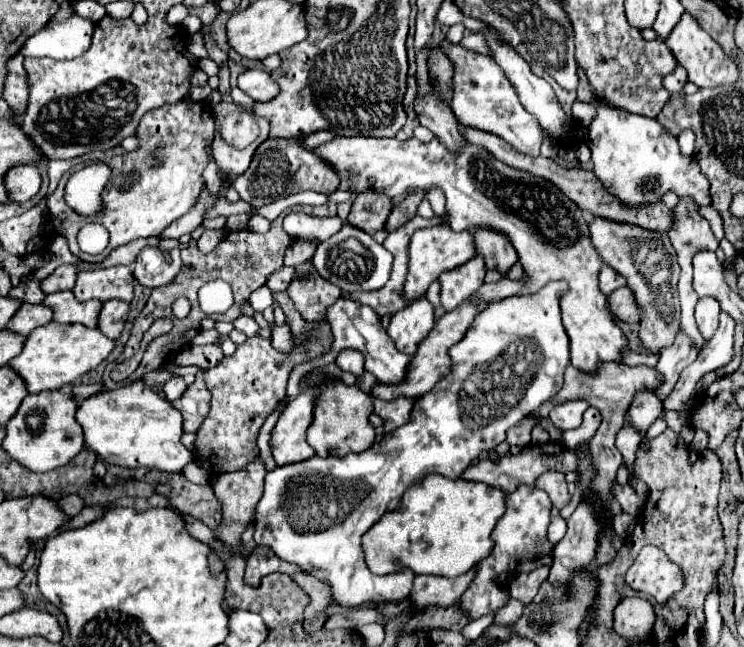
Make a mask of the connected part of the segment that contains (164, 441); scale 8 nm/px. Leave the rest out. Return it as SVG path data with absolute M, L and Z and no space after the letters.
M141 379L127 387L103 391L85 399L77 411L77 421L85 433L85 445L111 465L129 469L149 467L179 473L193 459L193 455L181 443L181 413L173 407L161 407L161 403L167 403L167 399L145 387Z

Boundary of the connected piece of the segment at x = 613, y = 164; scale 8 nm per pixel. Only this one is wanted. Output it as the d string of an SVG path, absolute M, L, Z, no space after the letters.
M597 101L595 105L597 117L589 125L587 145L593 155L593 173L611 195L627 207L657 203L667 191L679 197L689 195L697 205L711 205L709 181L701 173L697 159L681 155L677 137L669 135L669 139L665 139L665 129L657 119L629 115L627 111L617 111Z

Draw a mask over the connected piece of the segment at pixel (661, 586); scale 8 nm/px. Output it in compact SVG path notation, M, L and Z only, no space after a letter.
M643 547L625 579L629 587L653 595L657 603L665 603L681 589L681 571L657 547Z

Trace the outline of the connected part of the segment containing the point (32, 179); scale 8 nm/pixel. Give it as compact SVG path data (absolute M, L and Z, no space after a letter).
M19 165L11 167L5 173L5 189L11 201L23 203L37 195L41 187L41 175L35 165Z

